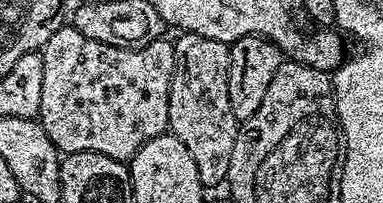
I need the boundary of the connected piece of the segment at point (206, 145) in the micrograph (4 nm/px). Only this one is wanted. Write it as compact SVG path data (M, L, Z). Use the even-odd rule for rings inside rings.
M186 31L174 38L175 70L169 87L169 119L167 124L181 143L185 143L193 163L197 163L197 175L201 175L204 187L222 186L229 175L229 158L233 155L233 143L239 134L241 122L229 107L229 63L231 51L226 41L205 39Z

